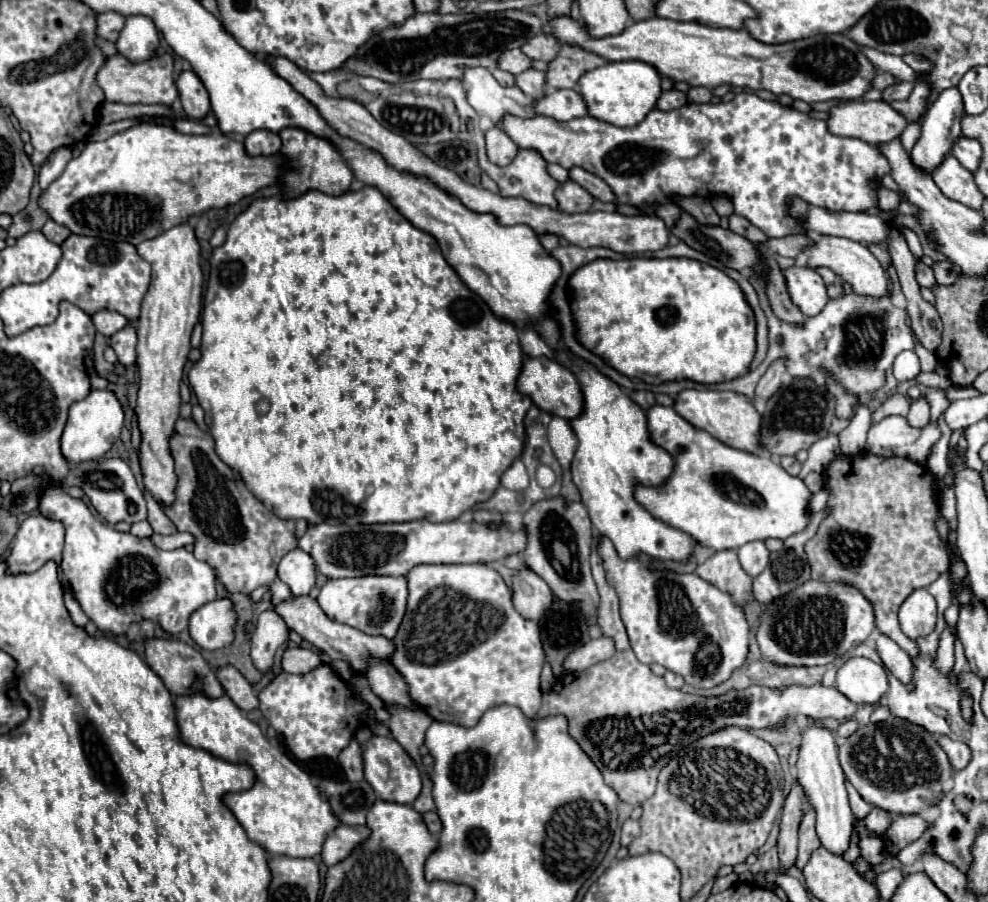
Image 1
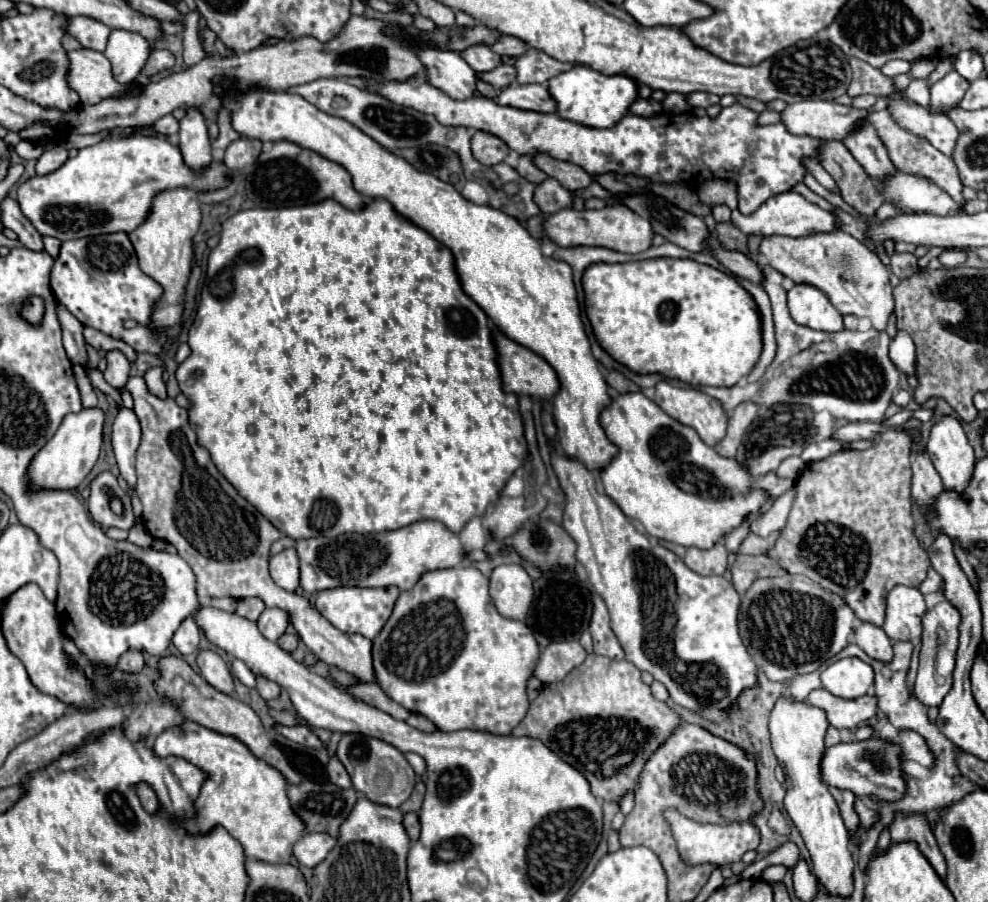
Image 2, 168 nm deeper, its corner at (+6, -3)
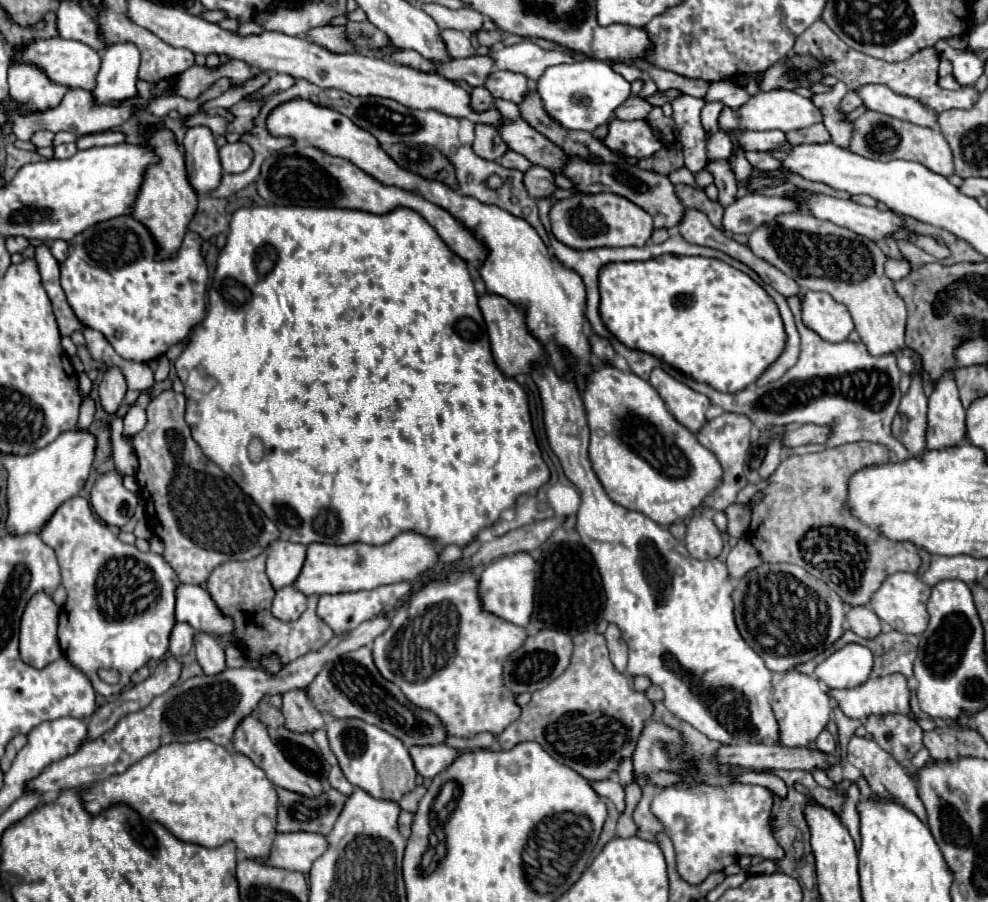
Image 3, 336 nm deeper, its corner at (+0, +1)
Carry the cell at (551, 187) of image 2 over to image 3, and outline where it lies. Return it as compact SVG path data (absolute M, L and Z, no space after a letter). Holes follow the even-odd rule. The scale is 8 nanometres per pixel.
M539 165L531 167L525 173L525 187L533 199L547 199L555 193L555 175L549 169L541 169Z

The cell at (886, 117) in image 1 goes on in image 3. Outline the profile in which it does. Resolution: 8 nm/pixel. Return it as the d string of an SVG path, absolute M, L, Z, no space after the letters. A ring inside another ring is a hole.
M777 89L777 91L769 91L769 93L759 91L745 105L741 105L737 109L725 107L719 115L719 127L725 131L731 131L731 129L743 129L743 131L779 129L779 131L789 133L789 131L811 127L811 125L821 123L821 121L823 121L823 113L819 111L819 107L811 99L801 97L799 93L793 93L793 91L785 91L785 89Z

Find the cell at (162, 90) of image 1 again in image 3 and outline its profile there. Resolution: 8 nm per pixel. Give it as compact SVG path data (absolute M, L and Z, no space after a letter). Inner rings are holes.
M61 37L37 39L33 45L23 49L23 61L33 61L35 65L41 65L41 69L45 69L45 73L49 73L49 79L55 83L61 83L67 87L79 87L87 91L95 87L95 79L101 69L101 55L95 49L91 49L81 41L61 39Z

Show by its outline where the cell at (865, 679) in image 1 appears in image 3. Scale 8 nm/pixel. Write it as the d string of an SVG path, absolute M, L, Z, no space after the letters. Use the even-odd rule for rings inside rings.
M845 645L815 669L815 677L829 689L863 685L873 669L873 653L863 645Z

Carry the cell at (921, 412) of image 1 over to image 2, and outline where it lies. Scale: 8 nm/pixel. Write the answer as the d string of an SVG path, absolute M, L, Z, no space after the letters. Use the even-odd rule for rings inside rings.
M885 431L877 443L865 451L845 449L827 459L809 463L795 479L795 499L787 523L773 549L767 553L789 573L807 575L827 591L839 595L851 611L873 625L883 625L885 597L895 585L919 587L931 567L927 553L919 547L911 517L911 451L913 443L907 431Z

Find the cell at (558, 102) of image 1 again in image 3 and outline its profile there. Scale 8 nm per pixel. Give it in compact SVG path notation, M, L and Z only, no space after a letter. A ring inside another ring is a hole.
M493 71L485 83L485 87L491 91L493 97L511 101L515 105L521 105L525 95L529 93L527 77L519 73L509 73L509 71Z

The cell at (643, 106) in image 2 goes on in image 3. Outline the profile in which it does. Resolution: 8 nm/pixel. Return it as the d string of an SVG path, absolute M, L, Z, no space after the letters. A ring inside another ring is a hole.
M631 95L629 101L625 101L625 105L621 105L621 109L617 109L615 117L625 119L625 121L633 121L633 119L647 119L649 111L653 109L653 105L639 97L639 95Z

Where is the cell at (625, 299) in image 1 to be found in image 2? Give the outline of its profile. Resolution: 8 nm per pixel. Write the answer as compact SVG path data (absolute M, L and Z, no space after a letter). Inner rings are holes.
M647 259L647 261L633 261L633 263L595 263L583 273L583 291L585 291L585 311L591 321L593 333L599 339L601 347L619 363L629 367L635 373L647 375L647 373L661 373L669 379L679 379L689 385L713 385L713 387L733 387L741 377L749 375L753 365L757 363L761 349L763 349L763 329L761 329L761 317L755 299L739 285L739 281L715 267L701 265L691 259Z

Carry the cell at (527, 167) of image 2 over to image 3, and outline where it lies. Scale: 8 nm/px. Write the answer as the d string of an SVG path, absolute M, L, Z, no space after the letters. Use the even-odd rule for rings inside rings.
M507 151L503 157L501 157L501 165L507 167L507 169L519 169L519 171L529 171L531 169L531 163L521 157L519 153L513 153L513 151Z

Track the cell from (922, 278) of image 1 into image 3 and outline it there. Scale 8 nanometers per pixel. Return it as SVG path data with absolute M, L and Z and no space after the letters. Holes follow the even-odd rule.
M893 237L881 239L881 241L877 241L877 245L879 245L879 249L881 249L887 257L891 257L891 259L897 259L897 261L905 259L905 255L899 251L899 247L897 247L897 243L895 243Z

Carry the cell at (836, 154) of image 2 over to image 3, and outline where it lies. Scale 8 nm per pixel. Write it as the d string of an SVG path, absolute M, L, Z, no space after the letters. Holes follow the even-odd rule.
M817 123L817 125L811 125L809 129L787 133L787 139L791 145L821 145L821 143L829 143L831 135L823 123Z

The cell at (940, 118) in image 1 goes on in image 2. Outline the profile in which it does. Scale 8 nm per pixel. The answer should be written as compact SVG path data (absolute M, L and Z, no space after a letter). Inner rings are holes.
M951 69L951 73L947 73L947 77L939 79L933 87L931 87L931 111L937 113L947 113L951 107L955 107L965 91L969 89L969 83L963 81L963 77L959 77L959 73L955 73L955 69Z

